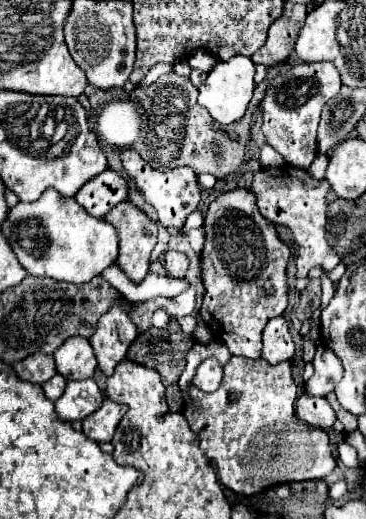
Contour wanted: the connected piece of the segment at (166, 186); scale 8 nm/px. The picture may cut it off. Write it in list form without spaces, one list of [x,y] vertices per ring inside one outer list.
[[[127,148],[121,152],[121,162],[123,168],[127,172],[127,176],[137,184],[137,188],[143,192],[143,196],[147,198],[147,202],[151,202],[157,208],[159,214],[159,222],[165,228],[175,228],[181,230],[181,226],[185,224],[185,218],[197,210],[197,204],[201,200],[201,188],[197,182],[195,172],[191,172],[191,168],[173,168],[167,172],[161,170],[153,170],[149,164],[145,164],[145,160],[139,156],[139,152]]]

